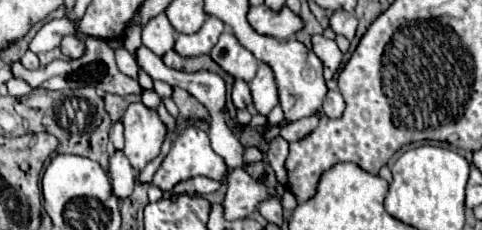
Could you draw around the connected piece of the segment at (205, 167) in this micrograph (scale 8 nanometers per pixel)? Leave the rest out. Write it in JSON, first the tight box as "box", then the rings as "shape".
{"box":[152,128,226,190],"shape":[[[186,128],[174,142],[172,148],[168,152],[168,156],[164,158],[164,162],[160,164],[158,172],[154,174],[152,184],[156,184],[162,190],[170,190],[176,182],[180,180],[188,180],[192,176],[208,176],[212,180],[222,180],[226,172],[226,164],[224,160],[210,148],[210,140],[208,134],[200,128]]]}

